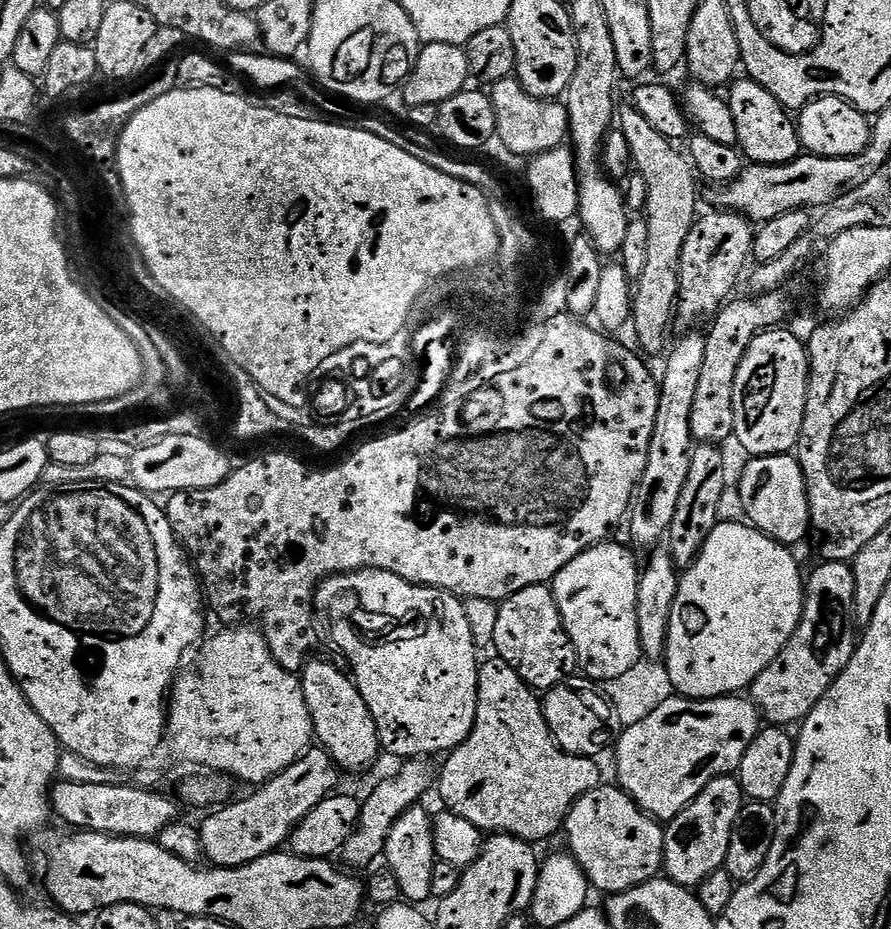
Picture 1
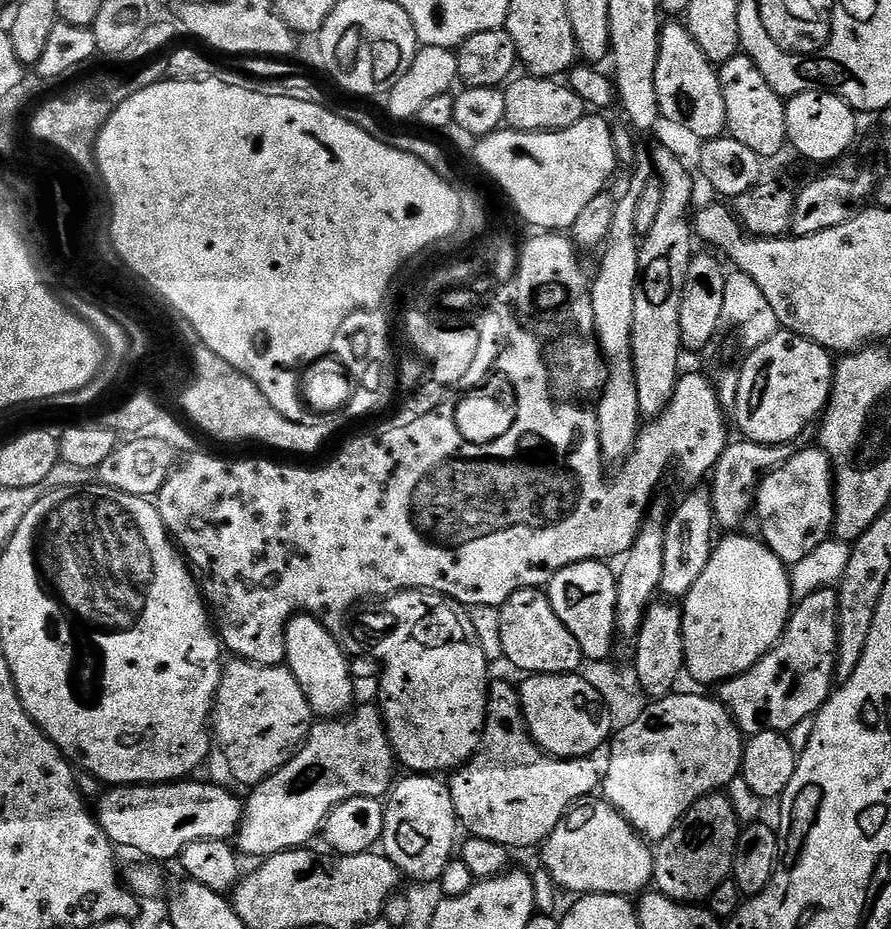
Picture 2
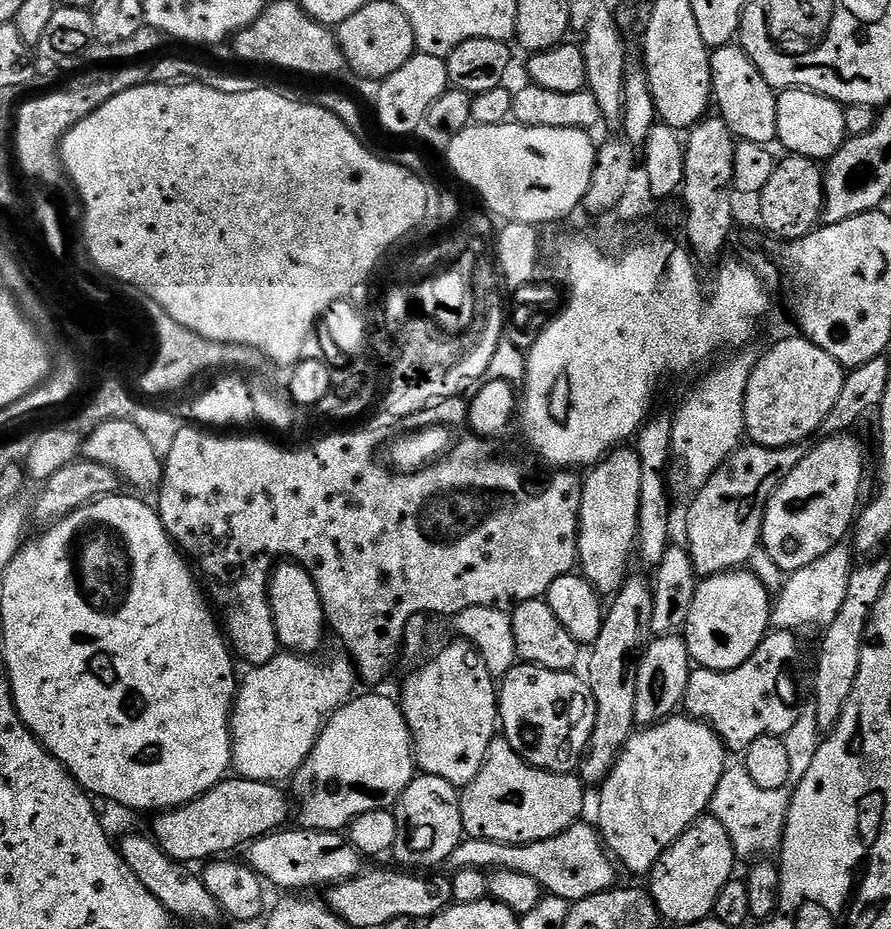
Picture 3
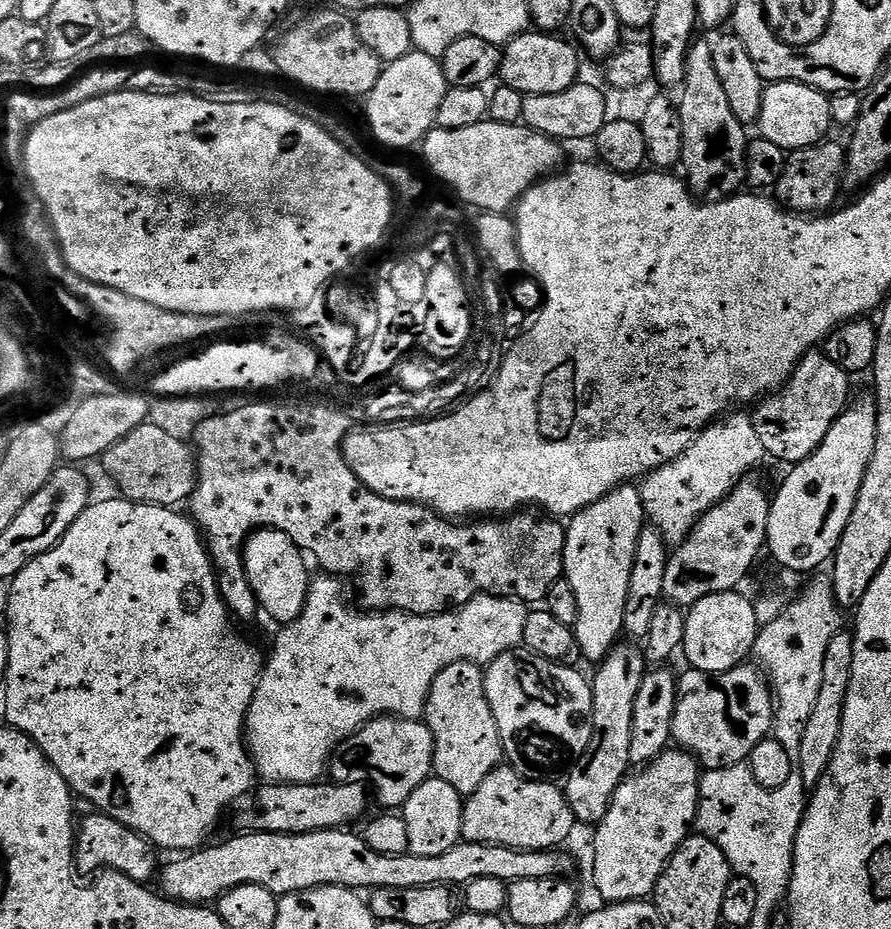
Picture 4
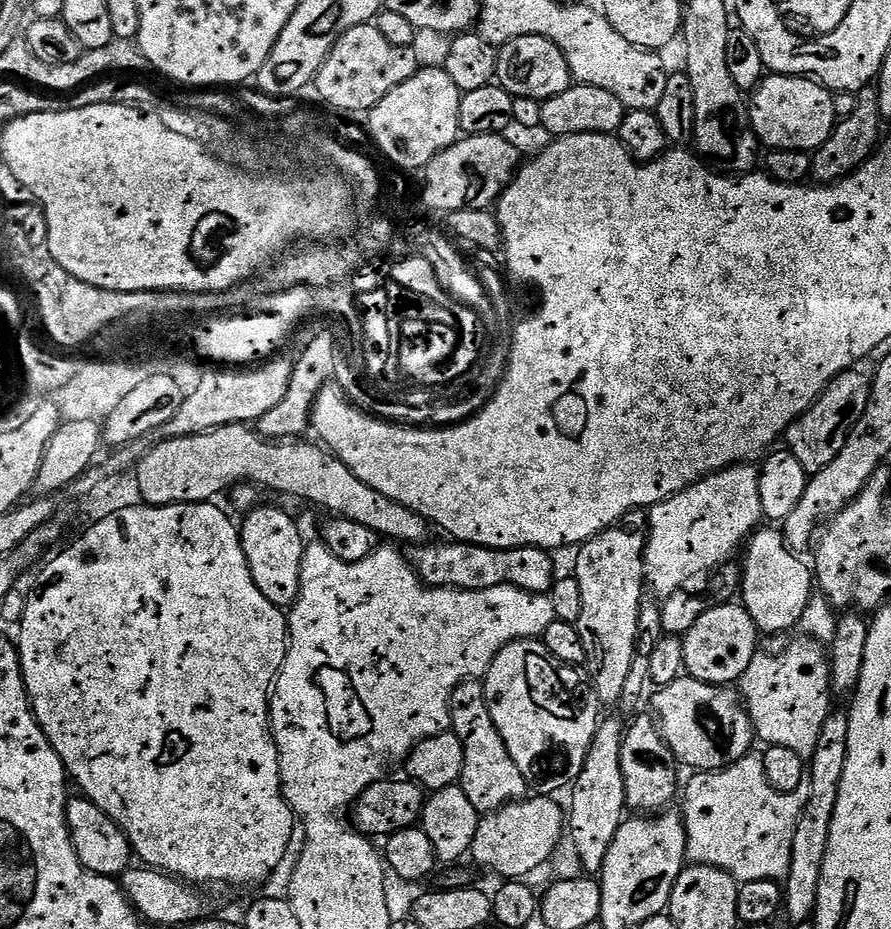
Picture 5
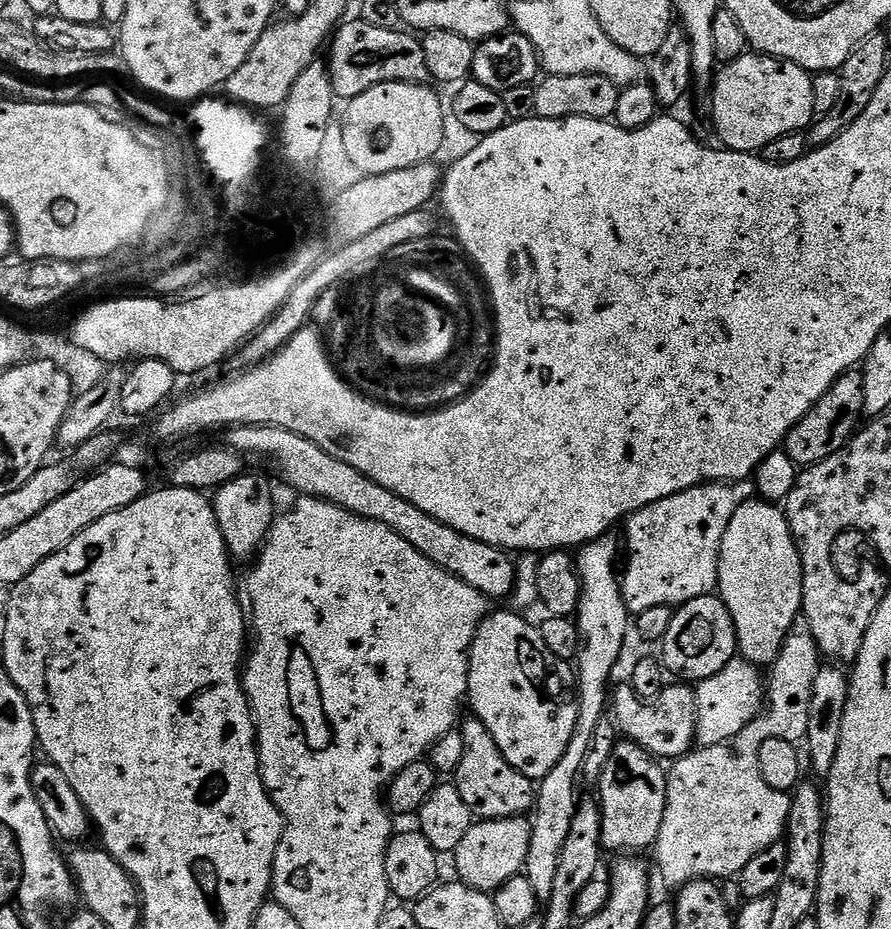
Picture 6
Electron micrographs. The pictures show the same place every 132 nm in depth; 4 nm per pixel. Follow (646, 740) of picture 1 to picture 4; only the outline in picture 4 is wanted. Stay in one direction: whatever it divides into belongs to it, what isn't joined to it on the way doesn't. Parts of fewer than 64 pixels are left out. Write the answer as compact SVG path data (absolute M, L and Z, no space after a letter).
M672 751L661 752L651 764L624 779L612 795L610 810L595 825L592 880L604 899L601 901L623 902L651 897L664 865L695 825L696 808L700 805L700 762L691 752Z

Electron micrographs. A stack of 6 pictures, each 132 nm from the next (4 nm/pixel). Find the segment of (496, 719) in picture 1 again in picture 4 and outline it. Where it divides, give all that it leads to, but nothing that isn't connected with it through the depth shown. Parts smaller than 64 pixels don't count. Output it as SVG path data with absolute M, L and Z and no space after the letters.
M501 766L495 768L486 782L482 782L482 786L478 786L478 790L464 800L460 834L465 841L473 844L497 844L527 852L546 852L559 849L559 844L577 824L568 799L555 783L527 780L511 766Z

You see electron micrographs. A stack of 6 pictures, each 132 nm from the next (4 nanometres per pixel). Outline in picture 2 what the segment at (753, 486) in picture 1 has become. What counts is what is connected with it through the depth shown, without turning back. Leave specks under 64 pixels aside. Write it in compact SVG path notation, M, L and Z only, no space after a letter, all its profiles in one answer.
M818 446L793 451L790 462L767 473L754 497L754 512L760 521L760 536L786 566L802 562L810 550L829 539L836 518L832 463Z

